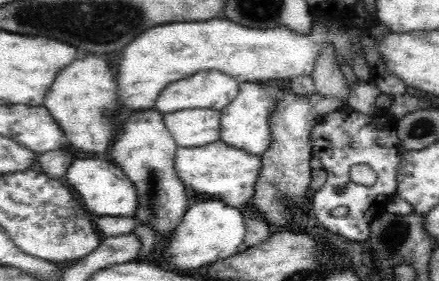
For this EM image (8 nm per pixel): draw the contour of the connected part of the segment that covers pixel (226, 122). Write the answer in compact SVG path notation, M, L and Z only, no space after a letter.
M249 82L241 84L239 94L235 100L221 110L221 126L219 126L219 142L227 144L229 148L239 148L241 152L247 152L249 156L261 156L269 144L271 144L271 130L267 124L267 116L271 114L271 108L275 108L275 96L269 94L269 82Z

